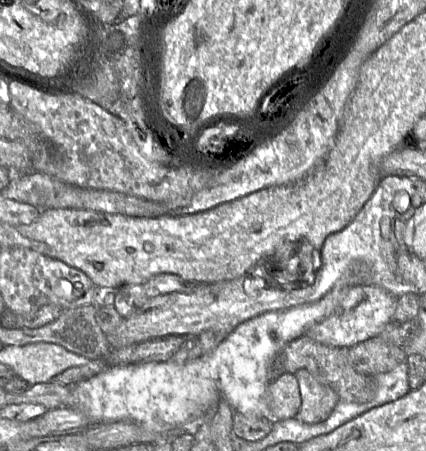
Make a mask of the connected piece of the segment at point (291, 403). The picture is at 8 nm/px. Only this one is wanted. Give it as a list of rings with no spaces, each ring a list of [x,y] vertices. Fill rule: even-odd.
[[[284,373],[269,382],[268,399],[271,418],[274,421],[296,417],[301,406],[300,388],[296,375]]]

